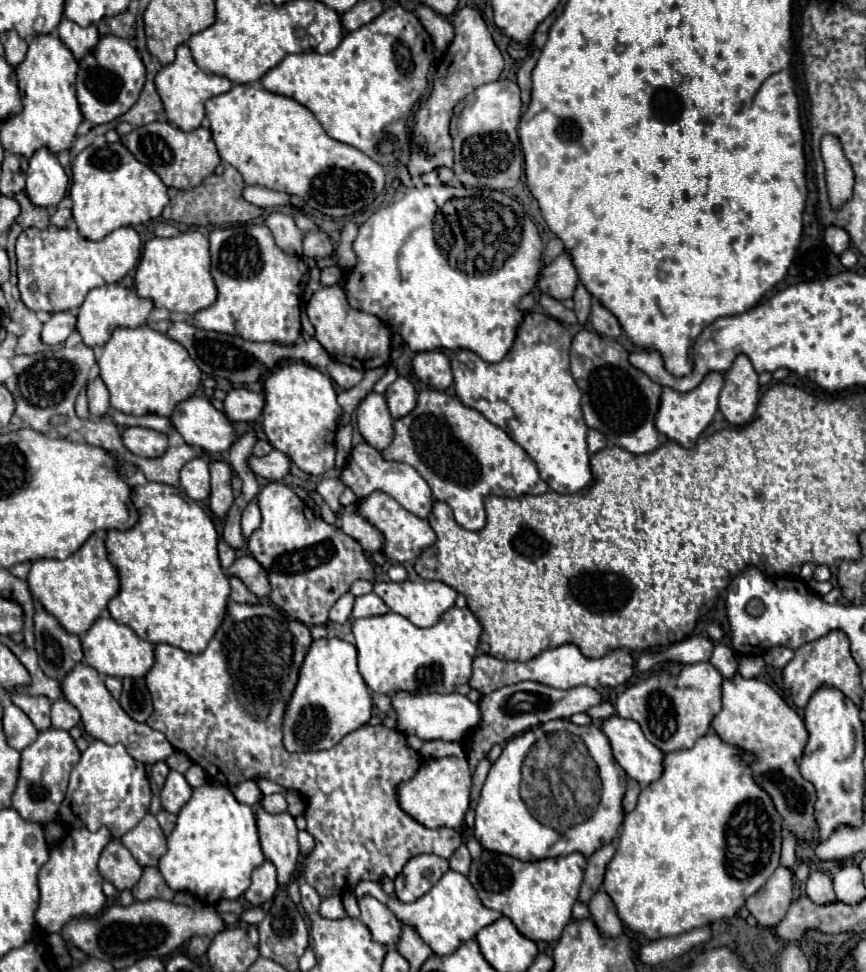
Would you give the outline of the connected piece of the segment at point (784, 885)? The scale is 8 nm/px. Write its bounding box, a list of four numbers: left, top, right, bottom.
[746,867,792,927]

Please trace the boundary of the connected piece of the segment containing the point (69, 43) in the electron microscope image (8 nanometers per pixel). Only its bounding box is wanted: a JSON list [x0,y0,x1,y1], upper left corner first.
[58,19,98,61]

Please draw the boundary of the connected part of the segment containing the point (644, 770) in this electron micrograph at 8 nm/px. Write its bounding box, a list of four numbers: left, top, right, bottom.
[602,715,664,787]

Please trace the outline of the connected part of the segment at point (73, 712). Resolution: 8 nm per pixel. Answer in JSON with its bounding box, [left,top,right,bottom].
[52,699,80,731]

